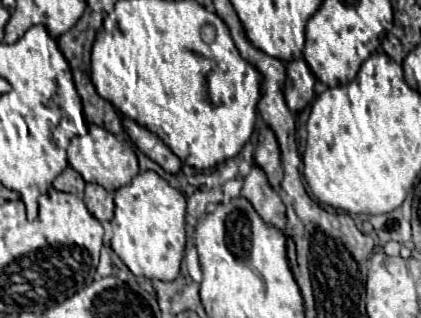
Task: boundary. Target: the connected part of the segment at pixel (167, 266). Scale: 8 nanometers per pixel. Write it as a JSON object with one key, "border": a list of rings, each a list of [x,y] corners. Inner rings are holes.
{"border":[[[156,171],[138,173],[130,187],[124,185],[114,195],[116,211],[112,219],[112,249],[124,265],[146,279],[174,281],[180,273],[180,261],[186,245],[186,197],[174,189]]]}

